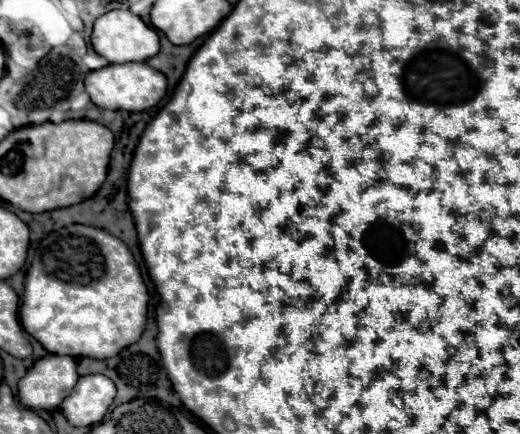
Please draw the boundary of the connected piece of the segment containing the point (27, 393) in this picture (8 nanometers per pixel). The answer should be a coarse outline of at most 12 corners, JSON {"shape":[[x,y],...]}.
{"shape":[[45,355],[19,381],[19,403],[55,411],[77,361]]}

